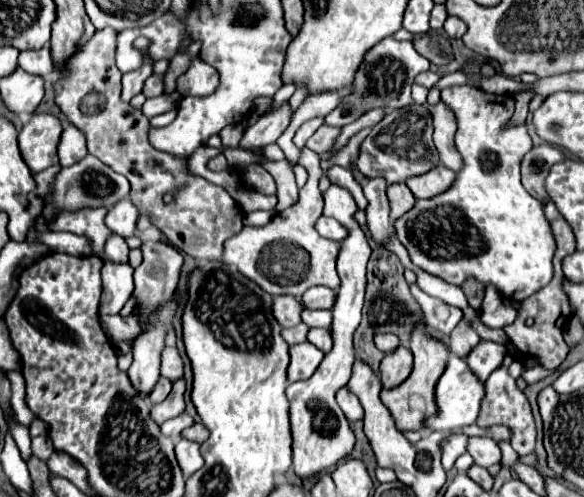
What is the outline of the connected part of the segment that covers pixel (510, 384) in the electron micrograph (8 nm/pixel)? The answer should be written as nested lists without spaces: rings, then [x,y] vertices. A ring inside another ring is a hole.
[[[501,365],[497,367],[485,381],[485,399],[483,399],[483,407],[477,419],[479,427],[489,427],[489,425],[507,425],[513,431],[513,439],[511,445],[519,455],[529,455],[531,451],[535,451],[535,423],[533,423],[533,415],[531,415],[531,407],[529,401],[525,397],[525,393],[515,385],[515,379],[511,379],[511,375],[507,373],[507,367]]]

